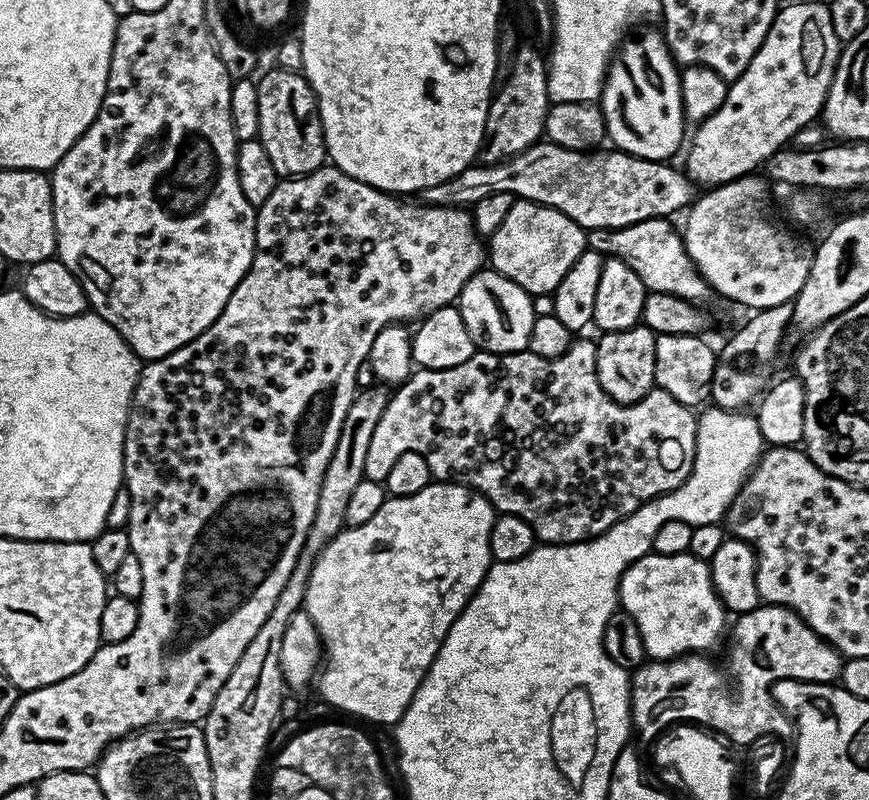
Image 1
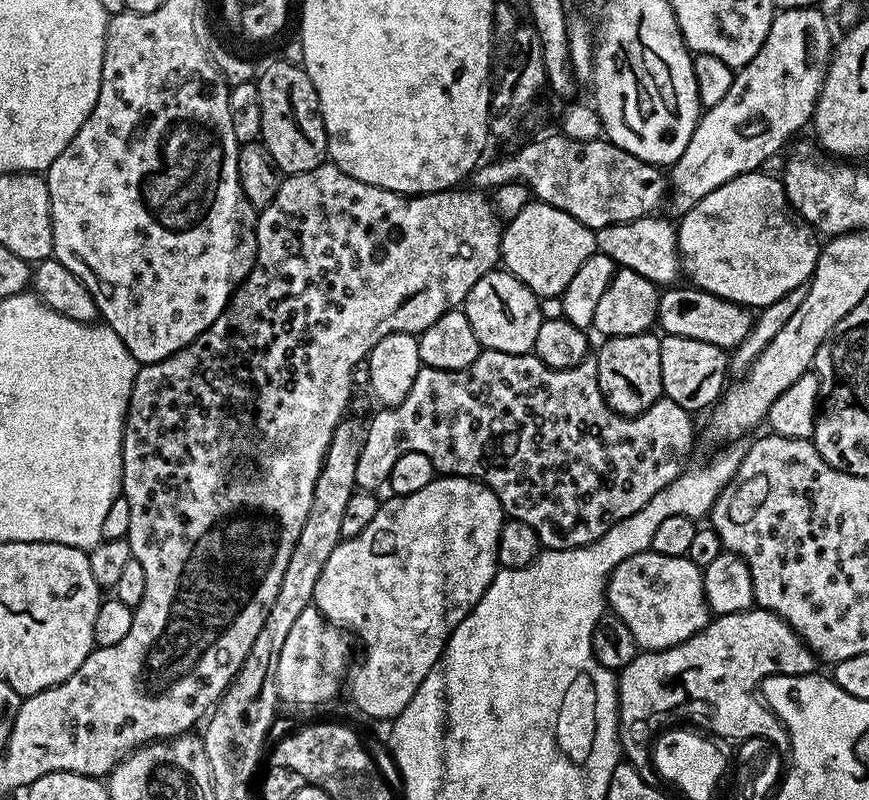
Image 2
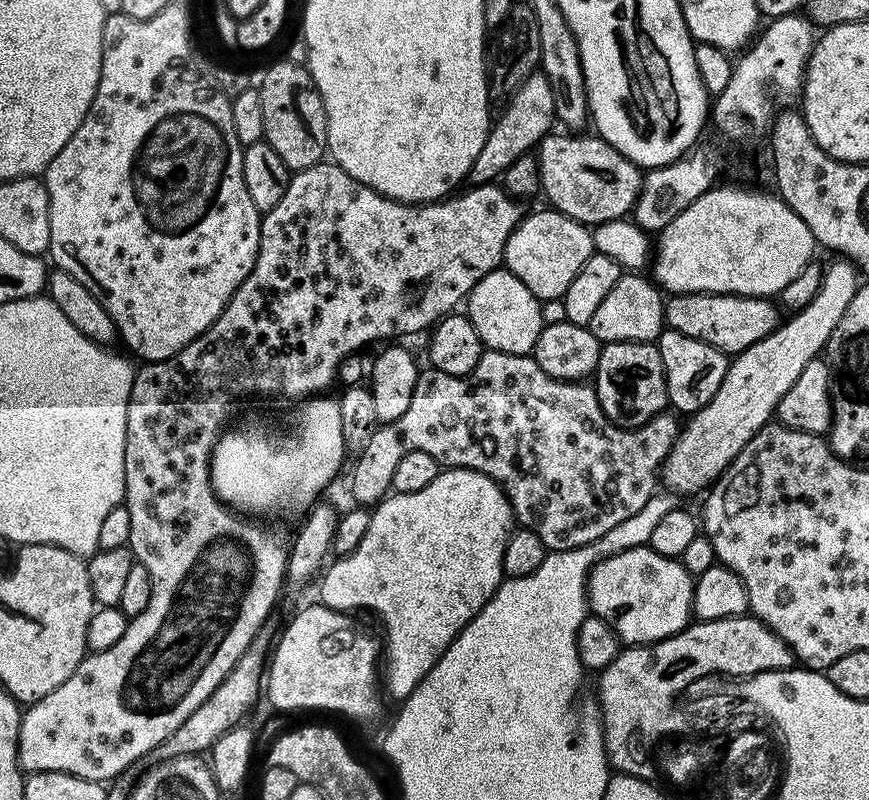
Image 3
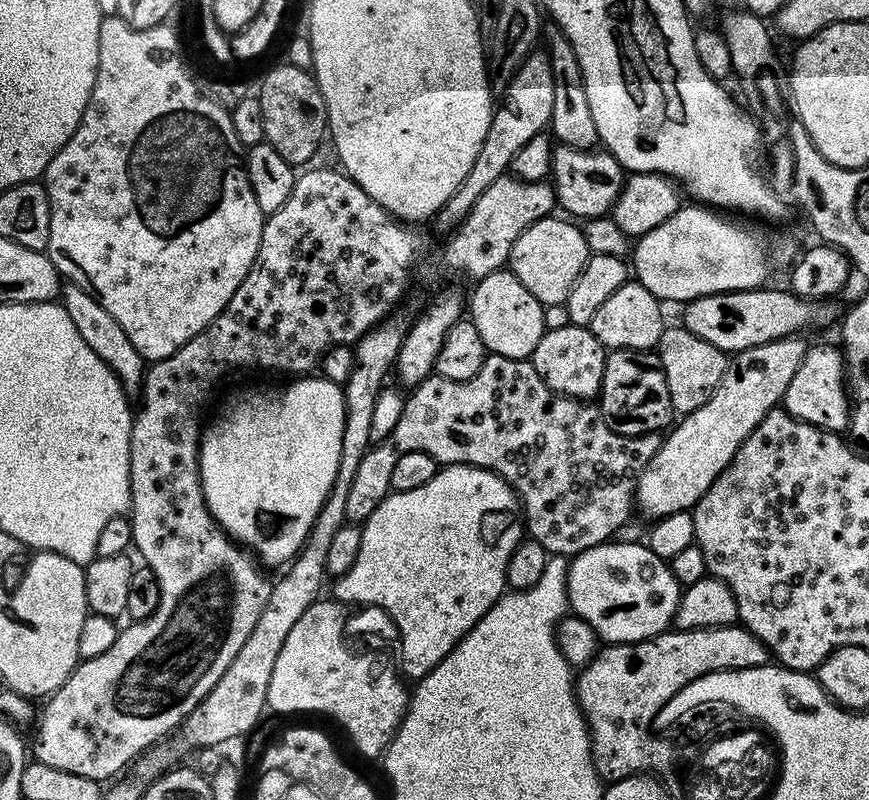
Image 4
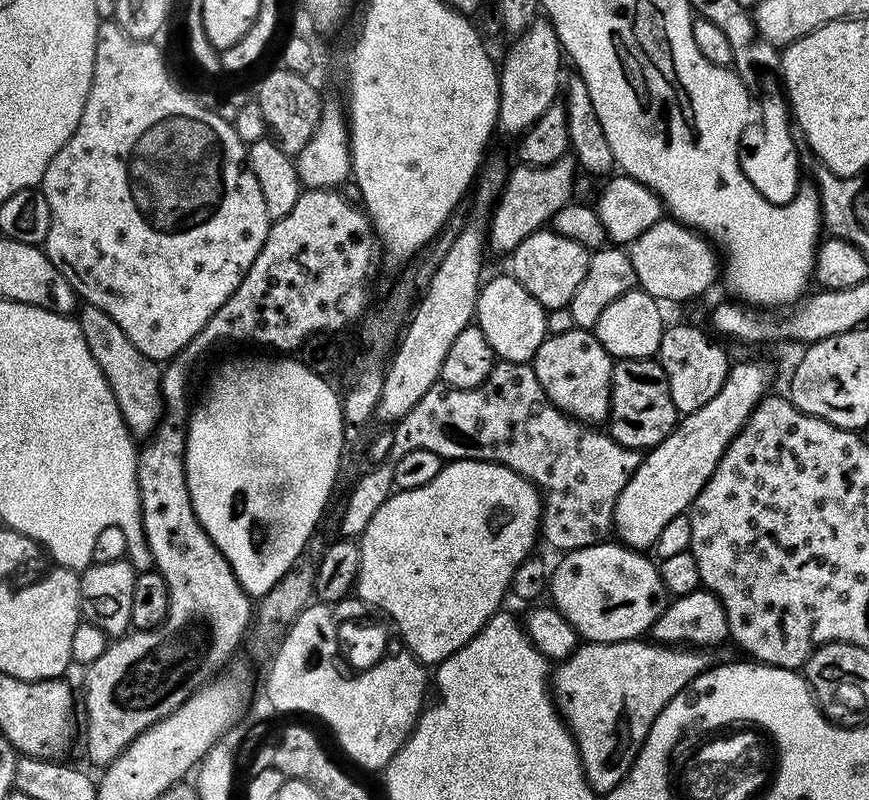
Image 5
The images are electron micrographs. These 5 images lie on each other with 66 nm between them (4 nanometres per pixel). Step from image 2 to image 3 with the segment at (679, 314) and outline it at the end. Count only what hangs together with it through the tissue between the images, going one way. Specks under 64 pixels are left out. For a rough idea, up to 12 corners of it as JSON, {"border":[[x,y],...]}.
{"border":[[667,297],[664,322],[725,354],[778,327],[768,298]]}

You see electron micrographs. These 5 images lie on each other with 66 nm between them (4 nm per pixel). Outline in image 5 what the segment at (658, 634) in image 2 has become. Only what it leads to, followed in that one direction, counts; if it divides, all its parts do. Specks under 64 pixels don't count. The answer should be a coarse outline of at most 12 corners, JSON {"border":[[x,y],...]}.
{"border":[[643,551],[563,553],[551,603],[593,644],[643,637],[670,603]]}

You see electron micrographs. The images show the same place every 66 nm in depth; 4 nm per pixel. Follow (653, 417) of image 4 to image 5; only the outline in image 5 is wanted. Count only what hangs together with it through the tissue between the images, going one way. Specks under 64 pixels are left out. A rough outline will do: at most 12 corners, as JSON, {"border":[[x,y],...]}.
{"border":[[659,359],[613,363],[606,431],[657,448],[677,423]]}

